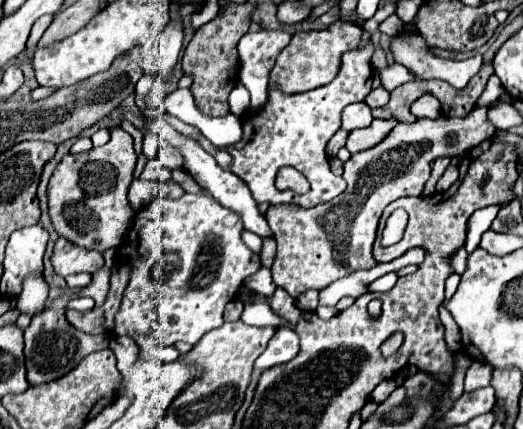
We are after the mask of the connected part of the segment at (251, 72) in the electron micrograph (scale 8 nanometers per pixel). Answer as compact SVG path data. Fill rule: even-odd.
M260 31L244 35L237 45L240 53L240 83L250 91L250 111L260 111L268 99L268 73L278 53L290 43L292 31Z

